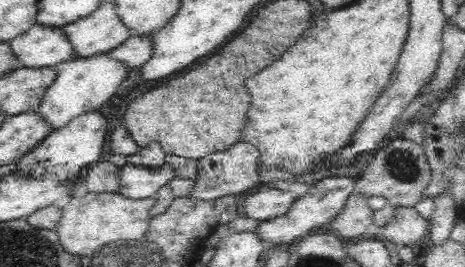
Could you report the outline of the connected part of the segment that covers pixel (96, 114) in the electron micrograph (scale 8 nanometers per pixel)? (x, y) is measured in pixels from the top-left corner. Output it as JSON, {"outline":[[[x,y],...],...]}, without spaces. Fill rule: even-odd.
{"outline":[[[101,107],[91,109],[70,120],[63,128],[55,129],[47,138],[43,139],[43,142],[17,160],[17,171],[31,176],[49,171],[55,173],[61,181],[83,175],[91,162],[102,160],[101,154],[103,154],[103,148],[105,148],[105,142],[109,136],[108,122],[101,114],[101,110],[103,110]]]}

